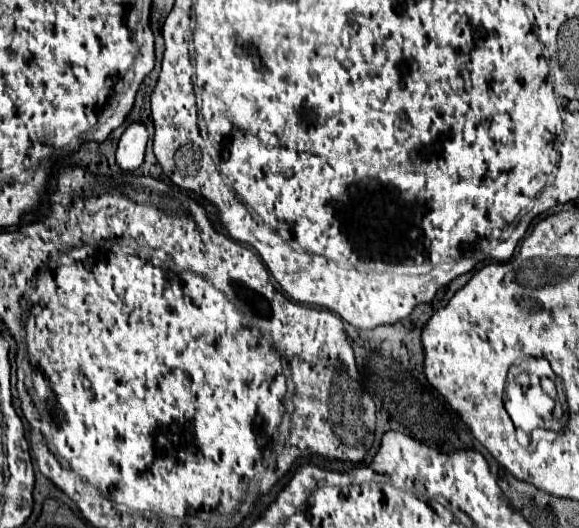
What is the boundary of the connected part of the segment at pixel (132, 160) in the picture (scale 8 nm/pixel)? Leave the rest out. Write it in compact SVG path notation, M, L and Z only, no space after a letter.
M129 124L119 140L117 164L123 170L137 170L143 164L147 146L147 128L143 124Z

